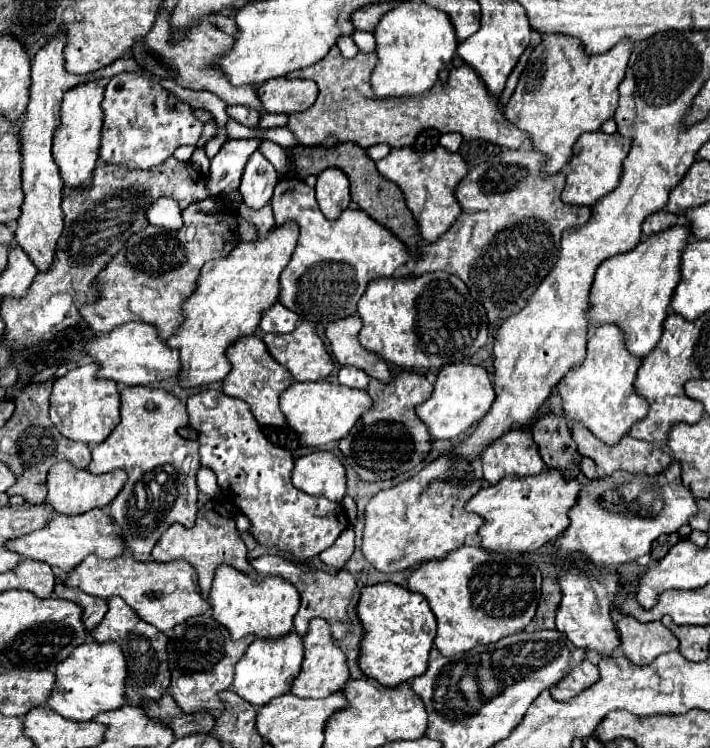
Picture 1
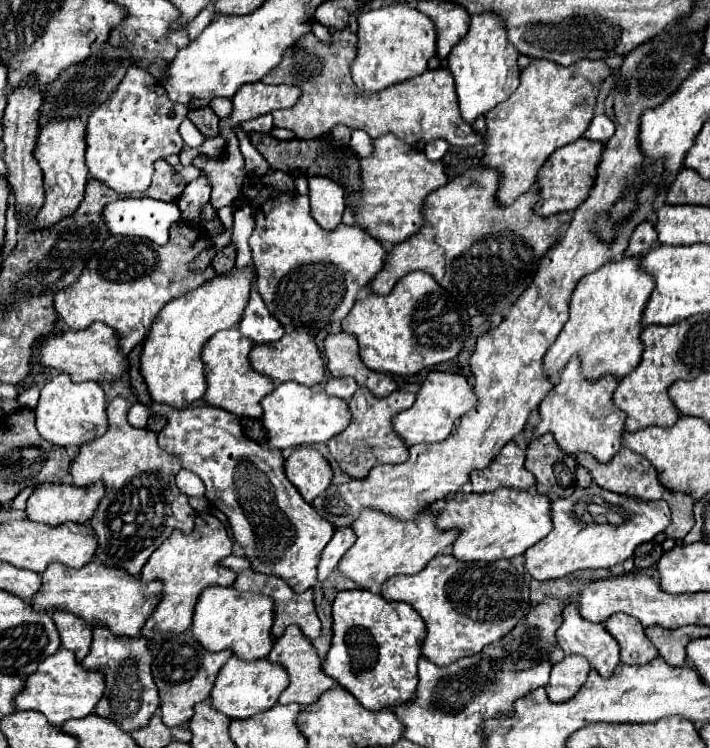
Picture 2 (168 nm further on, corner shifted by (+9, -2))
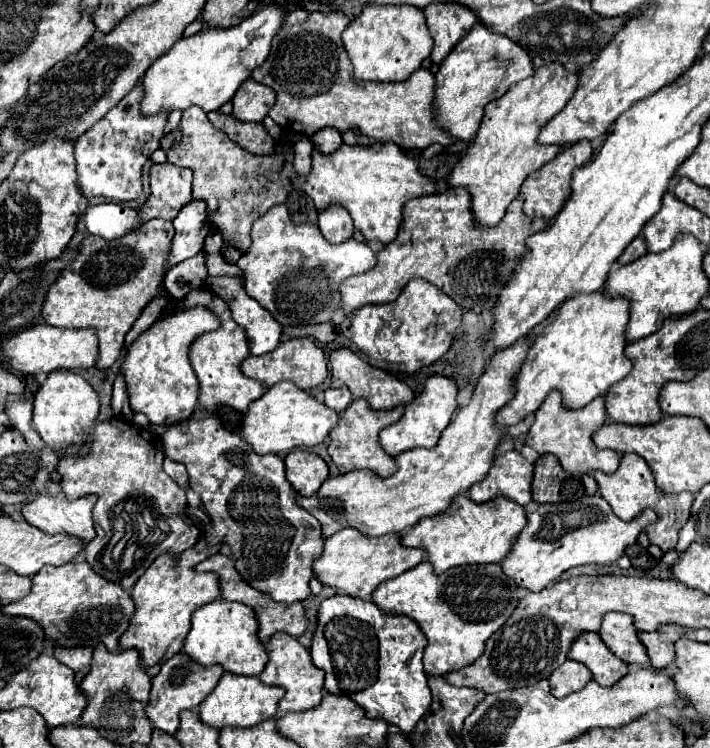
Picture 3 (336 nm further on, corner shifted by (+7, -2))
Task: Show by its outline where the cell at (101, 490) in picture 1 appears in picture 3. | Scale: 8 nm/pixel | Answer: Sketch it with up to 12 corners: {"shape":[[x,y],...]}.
{"shape":[[38,494],[22,506],[28,524],[46,534],[96,536],[94,494],[68,500]]}

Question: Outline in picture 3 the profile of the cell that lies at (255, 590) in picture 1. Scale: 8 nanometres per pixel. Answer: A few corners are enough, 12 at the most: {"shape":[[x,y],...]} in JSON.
{"shape":[[222,598],[192,614],[184,652],[258,676],[268,652],[256,612]]}

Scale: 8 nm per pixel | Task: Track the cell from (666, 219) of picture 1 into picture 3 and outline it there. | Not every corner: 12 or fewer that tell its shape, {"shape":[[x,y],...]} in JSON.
{"shape":[[642,236],[626,246],[620,254],[620,266],[630,264],[632,260],[644,256],[646,242]]}

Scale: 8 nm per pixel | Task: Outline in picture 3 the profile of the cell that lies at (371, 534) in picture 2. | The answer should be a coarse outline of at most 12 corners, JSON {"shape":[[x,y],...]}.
{"shape":[[402,534],[326,538],[322,584],[370,600],[380,582],[424,560]]}

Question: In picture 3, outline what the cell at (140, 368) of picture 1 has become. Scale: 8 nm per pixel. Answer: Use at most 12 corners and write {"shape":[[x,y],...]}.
{"shape":[[40,322],[2,340],[22,374],[96,366],[94,328]]}

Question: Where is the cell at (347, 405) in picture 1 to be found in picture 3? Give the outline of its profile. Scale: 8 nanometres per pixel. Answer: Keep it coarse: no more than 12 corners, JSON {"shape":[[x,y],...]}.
{"shape":[[294,382],[250,404],[240,436],[258,454],[324,442],[340,414]]}

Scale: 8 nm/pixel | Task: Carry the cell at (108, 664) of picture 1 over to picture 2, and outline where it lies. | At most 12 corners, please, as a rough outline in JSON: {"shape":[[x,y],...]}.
{"shape":[[60,648],[14,698],[50,724],[92,714],[104,676]]}

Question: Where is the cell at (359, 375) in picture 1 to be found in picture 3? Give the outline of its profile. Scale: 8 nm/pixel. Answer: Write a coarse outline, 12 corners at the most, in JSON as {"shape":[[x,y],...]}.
{"shape":[[344,386],[324,392],[326,406],[344,412],[352,402],[352,392]]}

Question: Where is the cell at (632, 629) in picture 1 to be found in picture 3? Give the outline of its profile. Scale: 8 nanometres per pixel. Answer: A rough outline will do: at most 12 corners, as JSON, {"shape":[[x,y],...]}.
{"shape":[[608,612],[598,634],[620,660],[644,666],[648,652],[632,616]]}

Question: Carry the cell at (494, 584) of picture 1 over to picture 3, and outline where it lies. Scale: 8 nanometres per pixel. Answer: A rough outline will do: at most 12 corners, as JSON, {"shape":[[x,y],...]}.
{"shape":[[432,564],[372,596],[418,622],[424,672],[472,664],[518,606],[500,564]]}

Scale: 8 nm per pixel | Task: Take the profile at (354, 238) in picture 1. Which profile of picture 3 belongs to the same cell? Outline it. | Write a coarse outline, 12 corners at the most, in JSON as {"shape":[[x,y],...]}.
{"shape":[[284,204],[252,224],[236,266],[282,326],[332,322],[340,284],[376,266]]}

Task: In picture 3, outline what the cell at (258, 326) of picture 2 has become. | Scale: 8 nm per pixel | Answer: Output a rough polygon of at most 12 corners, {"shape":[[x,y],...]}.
{"shape":[[246,276],[208,278],[246,330],[250,354],[278,346],[282,326],[244,290]]}

